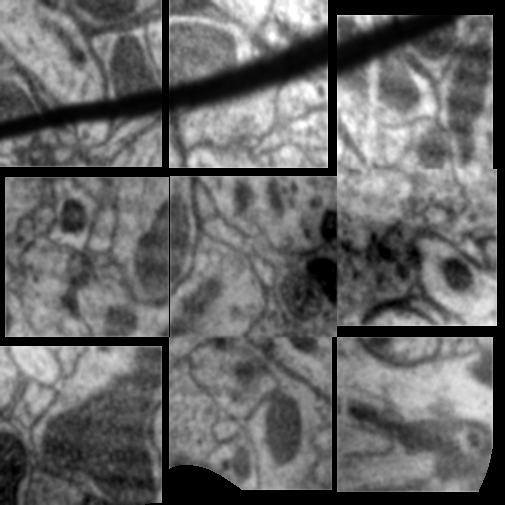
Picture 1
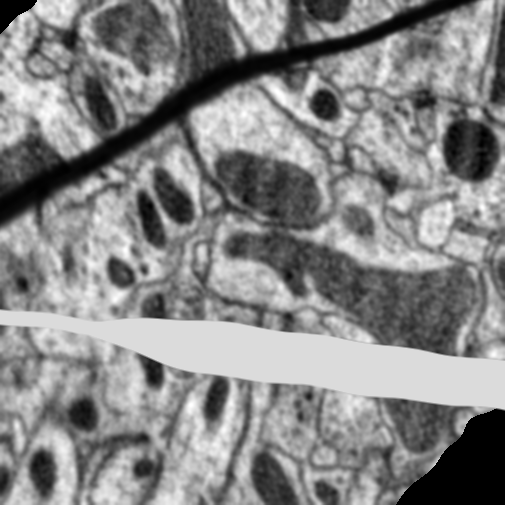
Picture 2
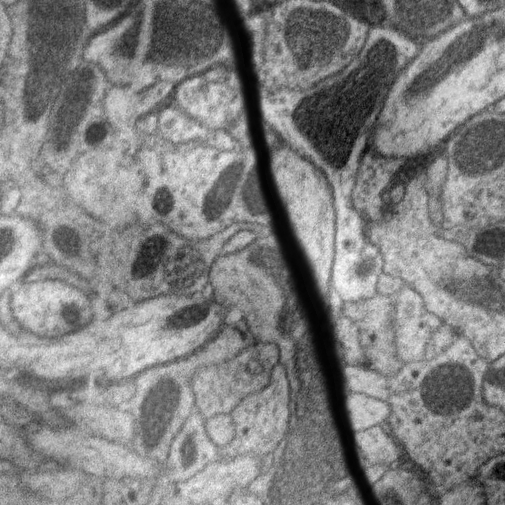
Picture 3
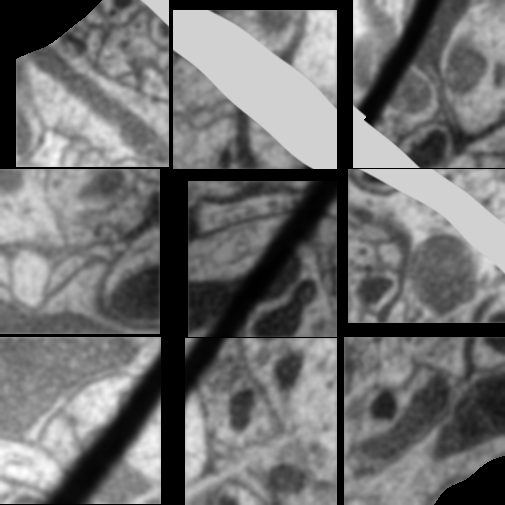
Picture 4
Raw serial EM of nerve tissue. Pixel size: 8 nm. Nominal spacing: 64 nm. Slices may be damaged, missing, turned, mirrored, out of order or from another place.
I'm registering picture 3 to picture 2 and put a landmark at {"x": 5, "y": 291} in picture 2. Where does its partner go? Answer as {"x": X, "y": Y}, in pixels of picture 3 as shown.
{"x": 78, "y": 125}

